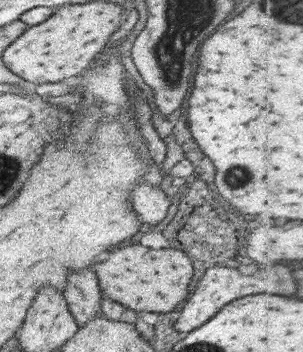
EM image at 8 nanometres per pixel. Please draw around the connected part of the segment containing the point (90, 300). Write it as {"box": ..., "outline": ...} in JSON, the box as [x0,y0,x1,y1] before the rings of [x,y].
{"box":[63,269,101,327],"outline":[[[87,269],[81,273],[75,273],[75,277],[69,277],[67,287],[63,287],[64,297],[69,313],[73,315],[75,323],[83,327],[87,321],[91,321],[101,305],[101,293],[97,287],[95,275]]]}

